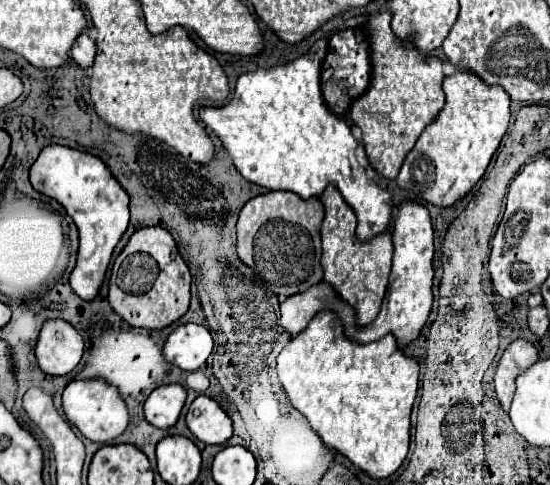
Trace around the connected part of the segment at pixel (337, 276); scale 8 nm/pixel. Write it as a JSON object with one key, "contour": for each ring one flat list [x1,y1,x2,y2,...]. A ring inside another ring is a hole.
{"contour":[[328,186,322,204,326,210,324,222,322,222,322,268,324,268,324,282,330,284,336,294,354,308,358,326,370,324,378,312,380,304,384,300,384,292,388,288,388,276,390,276,390,264,392,264,392,238,390,232,380,234,378,238,372,238,368,242,356,240,356,216,352,208,342,200,342,196,336,192,336,188]]}

